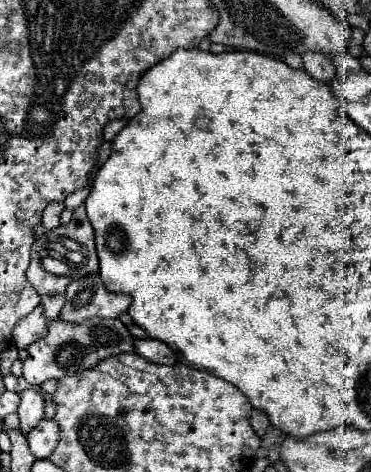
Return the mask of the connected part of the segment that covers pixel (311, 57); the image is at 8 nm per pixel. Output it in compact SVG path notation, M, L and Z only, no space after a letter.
M306 53L304 69L310 77L314 77L316 81L324 81L324 83L332 81L332 77L336 75L336 67L334 67L332 59L322 53Z

